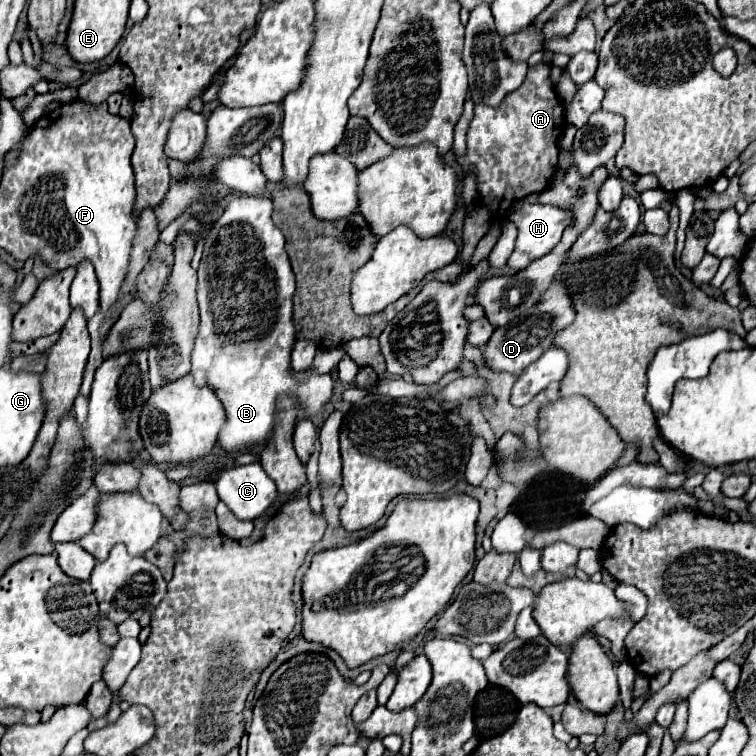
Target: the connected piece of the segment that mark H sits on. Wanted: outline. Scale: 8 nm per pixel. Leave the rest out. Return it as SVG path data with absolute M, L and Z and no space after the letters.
M516 202L516 206L510 210L508 218L518 226L518 238L516 238L516 246L514 252L508 258L508 266L512 270L522 270L528 266L528 262L542 258L544 254L548 254L562 238L562 232L572 226L572 212L570 210L560 210L558 206L552 204L530 204L530 202Z

